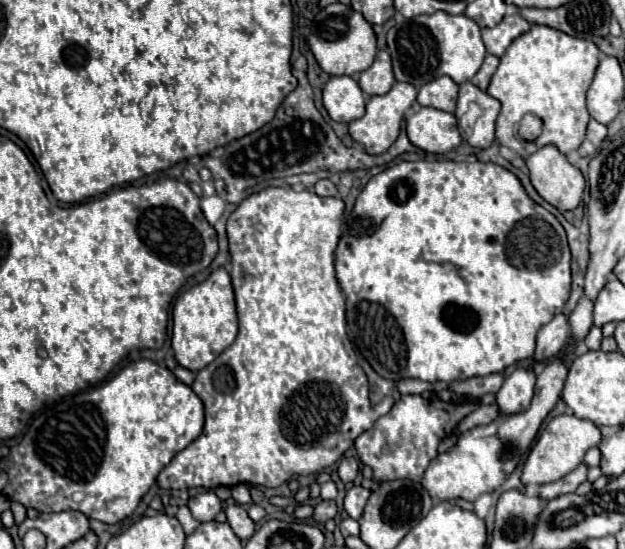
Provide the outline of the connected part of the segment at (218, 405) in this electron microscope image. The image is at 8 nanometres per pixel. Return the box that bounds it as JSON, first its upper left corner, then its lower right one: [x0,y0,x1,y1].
[158,188,380,488]

